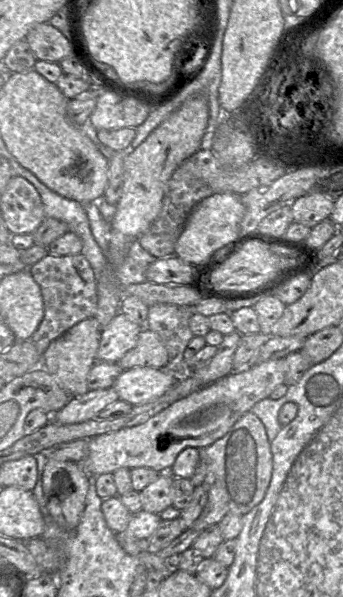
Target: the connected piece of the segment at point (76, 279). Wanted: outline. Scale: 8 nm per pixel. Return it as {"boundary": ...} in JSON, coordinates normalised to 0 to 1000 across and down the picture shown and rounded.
{"boundary":[[[140,425],[79,447],[114,477],[128,511],[128,531],[87,570],[122,595],[143,576],[239,536],[271,531],[283,516],[277,457],[242,425],[160,429]]]}

